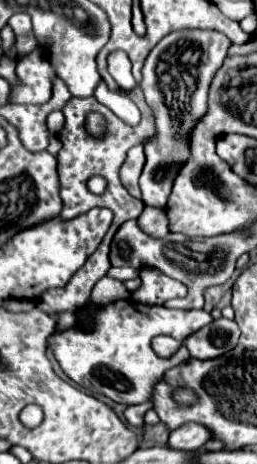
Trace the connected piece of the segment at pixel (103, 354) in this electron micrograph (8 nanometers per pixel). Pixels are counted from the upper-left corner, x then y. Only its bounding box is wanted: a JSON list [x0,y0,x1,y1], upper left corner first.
[49,301,213,405]

